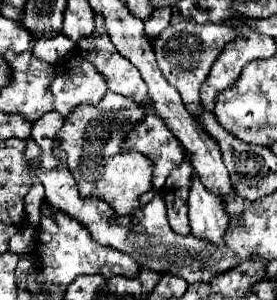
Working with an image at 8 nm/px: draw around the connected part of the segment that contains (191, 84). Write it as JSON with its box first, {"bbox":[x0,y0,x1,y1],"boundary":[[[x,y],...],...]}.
{"bbox":[154,22,236,114],"boundary":[[[190,22],[170,24],[166,30],[162,30],[156,36],[154,52],[156,52],[158,66],[160,66],[162,74],[166,76],[166,80],[170,80],[170,84],[180,92],[190,114],[202,112],[200,86],[206,80],[206,76],[208,76],[214,60],[222,52],[222,48],[230,40],[234,40],[234,36],[236,36],[234,26],[230,26],[230,24],[210,24],[210,22],[208,24],[190,24]]]}

